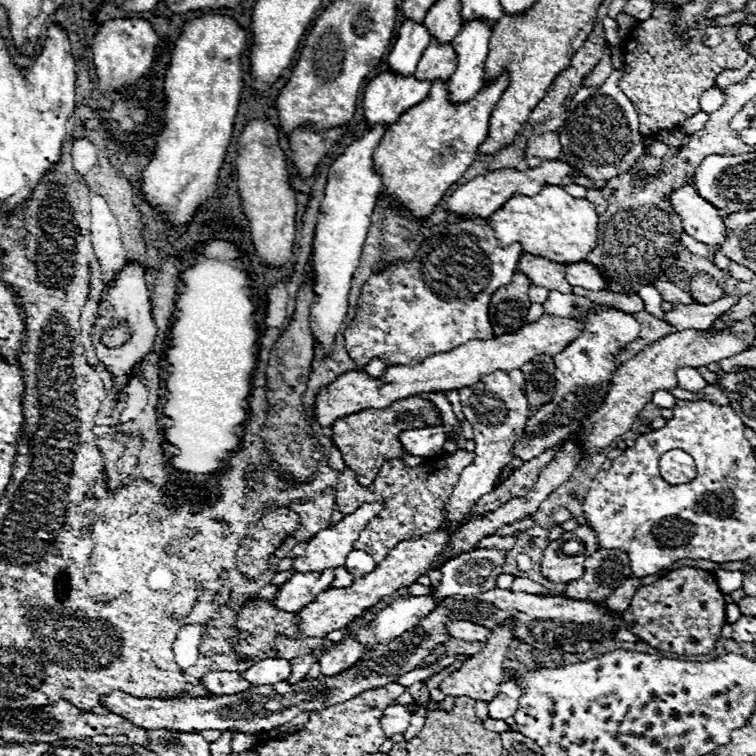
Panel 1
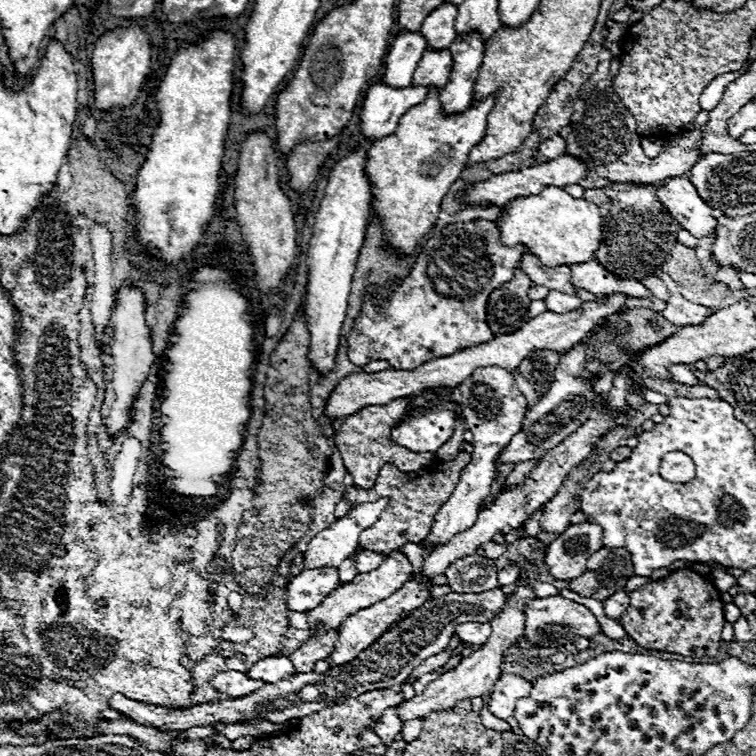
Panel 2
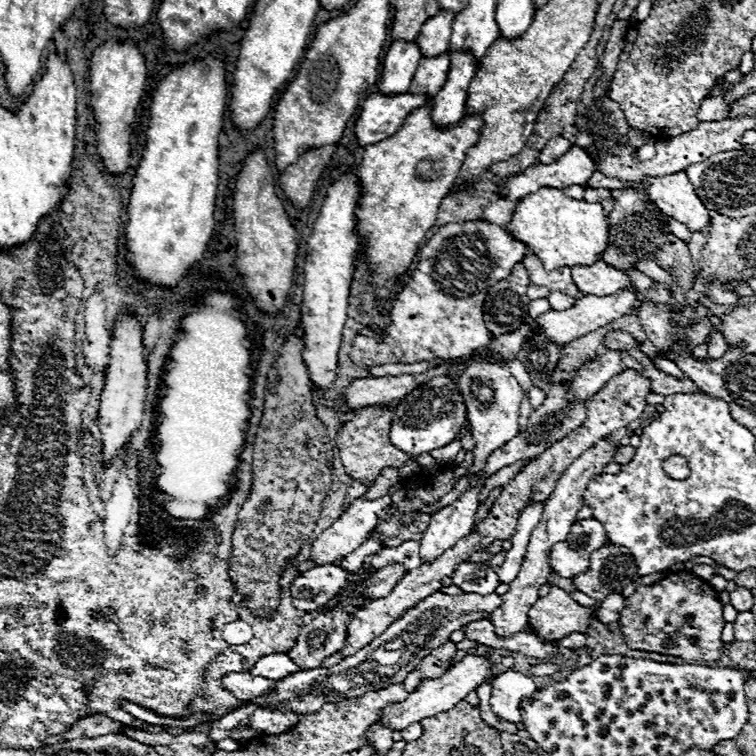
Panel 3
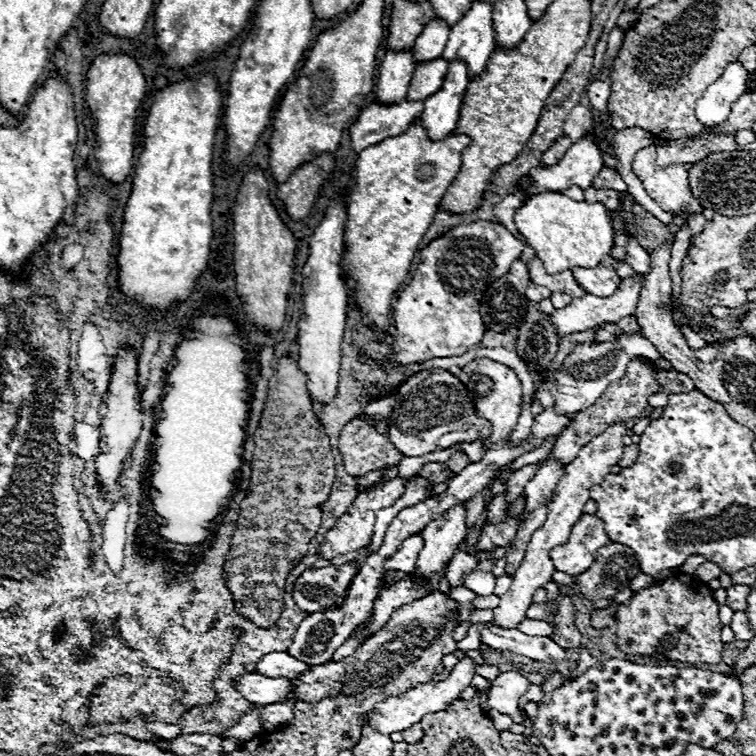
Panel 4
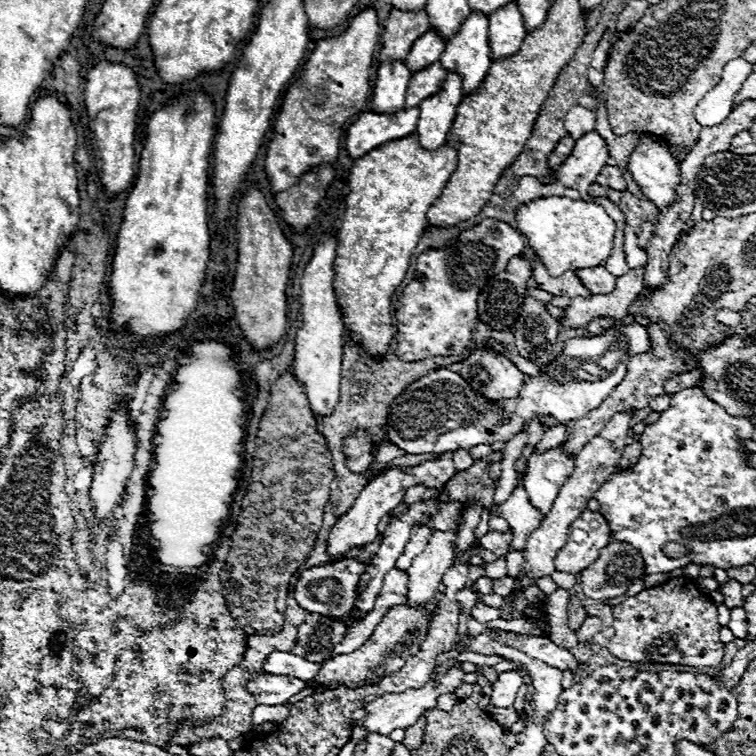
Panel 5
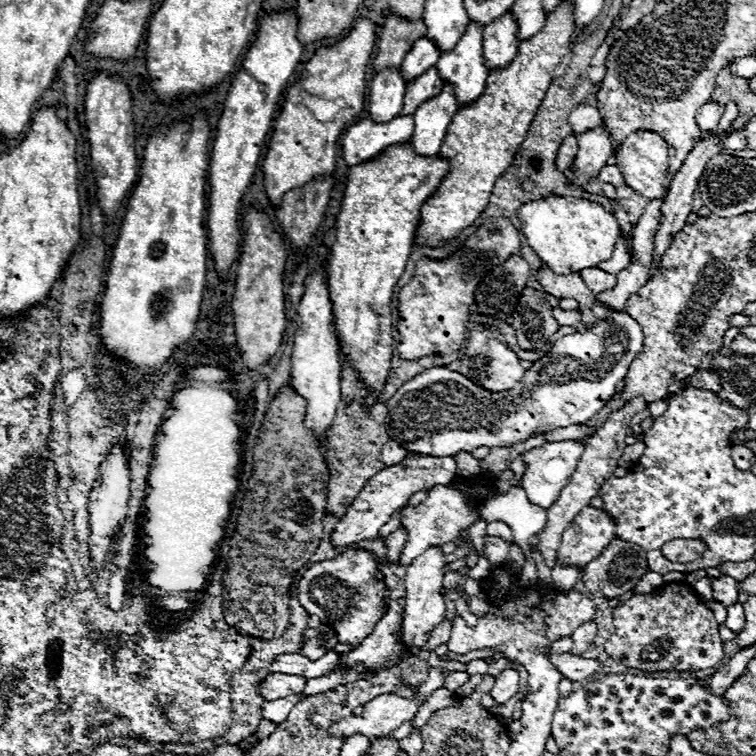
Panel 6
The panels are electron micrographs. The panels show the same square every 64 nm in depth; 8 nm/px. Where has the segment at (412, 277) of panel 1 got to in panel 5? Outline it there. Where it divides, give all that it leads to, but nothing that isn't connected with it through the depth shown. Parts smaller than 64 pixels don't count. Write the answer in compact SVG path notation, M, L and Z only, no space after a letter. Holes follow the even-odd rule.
M486 218L478 226L462 232L446 250L428 250L418 256L416 276L402 290L396 302L396 328L399 335L396 354L404 362L416 362L432 356L462 354L472 342L472 330L478 322L476 300L480 286L504 270L512 256L518 256L524 240L516 228L496 218Z

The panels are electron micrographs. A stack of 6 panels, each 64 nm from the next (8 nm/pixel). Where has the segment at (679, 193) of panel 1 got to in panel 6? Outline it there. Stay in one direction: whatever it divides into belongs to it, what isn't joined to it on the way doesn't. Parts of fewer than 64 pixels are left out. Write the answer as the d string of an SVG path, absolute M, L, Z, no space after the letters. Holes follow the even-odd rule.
M648 130L634 132L618 146L614 160L620 172L624 172L628 188L632 188L634 192L646 198L662 198L664 182L666 182L666 168L668 168L668 146L656 132L648 132Z

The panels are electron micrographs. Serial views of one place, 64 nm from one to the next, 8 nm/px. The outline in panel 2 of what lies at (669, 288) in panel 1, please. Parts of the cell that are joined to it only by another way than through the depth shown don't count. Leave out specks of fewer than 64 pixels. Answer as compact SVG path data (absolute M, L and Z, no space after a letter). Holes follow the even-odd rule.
M644 278L642 284L644 284L644 288L646 288L650 294L654 294L656 298L668 300L670 294L668 294L668 290L666 290L666 286L664 286L662 280L658 280L658 278Z

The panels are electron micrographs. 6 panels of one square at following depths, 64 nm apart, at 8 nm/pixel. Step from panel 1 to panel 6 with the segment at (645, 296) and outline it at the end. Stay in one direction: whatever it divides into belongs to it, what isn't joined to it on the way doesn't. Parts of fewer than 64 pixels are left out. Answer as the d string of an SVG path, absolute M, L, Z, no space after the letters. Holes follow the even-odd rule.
M584 268L584 270L580 270L580 276L588 284L588 288L592 292L596 292L596 294L606 292L606 290L610 290L610 288L616 286L616 276L604 272L600 268Z

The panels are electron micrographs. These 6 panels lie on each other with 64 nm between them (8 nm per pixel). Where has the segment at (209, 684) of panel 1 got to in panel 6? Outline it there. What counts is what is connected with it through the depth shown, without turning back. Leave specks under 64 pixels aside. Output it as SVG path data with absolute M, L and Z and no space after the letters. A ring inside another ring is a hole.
M270 674L262 684L260 692L266 700L276 700L276 698L286 698L290 694L300 694L306 688L304 676L292 676L292 674Z

